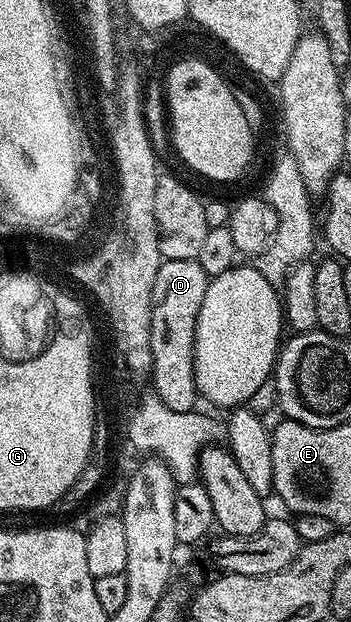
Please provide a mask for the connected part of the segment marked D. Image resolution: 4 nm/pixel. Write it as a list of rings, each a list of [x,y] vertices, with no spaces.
[[[198,259],[164,260],[157,271],[157,279],[153,279],[153,299],[151,300],[151,326],[149,327],[149,339],[153,351],[153,363],[151,364],[150,384],[153,392],[160,397],[165,407],[172,411],[189,412],[196,408],[195,401],[200,400],[199,388],[195,382],[195,328],[197,327],[197,311],[201,311],[201,302],[205,299],[208,275],[201,267]]]

